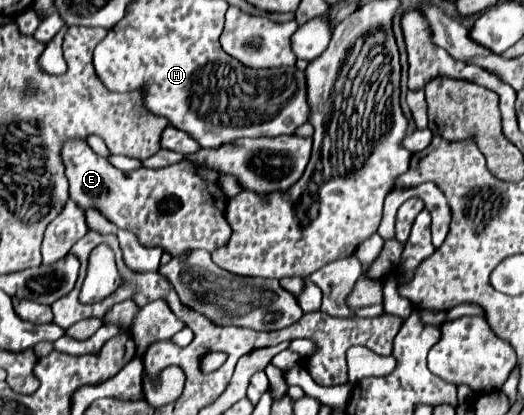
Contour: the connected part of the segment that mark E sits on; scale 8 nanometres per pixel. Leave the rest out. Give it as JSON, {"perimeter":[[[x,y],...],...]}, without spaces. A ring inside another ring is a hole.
{"perimeter":[[[66,140],[62,146],[64,174],[70,184],[70,196],[82,210],[96,208],[118,228],[132,230],[144,246],[160,246],[172,256],[184,250],[216,250],[230,238],[226,222],[226,194],[218,182],[208,182],[198,174],[196,162],[180,160],[172,166],[132,172],[116,170],[106,158],[94,154],[86,140]]]}

